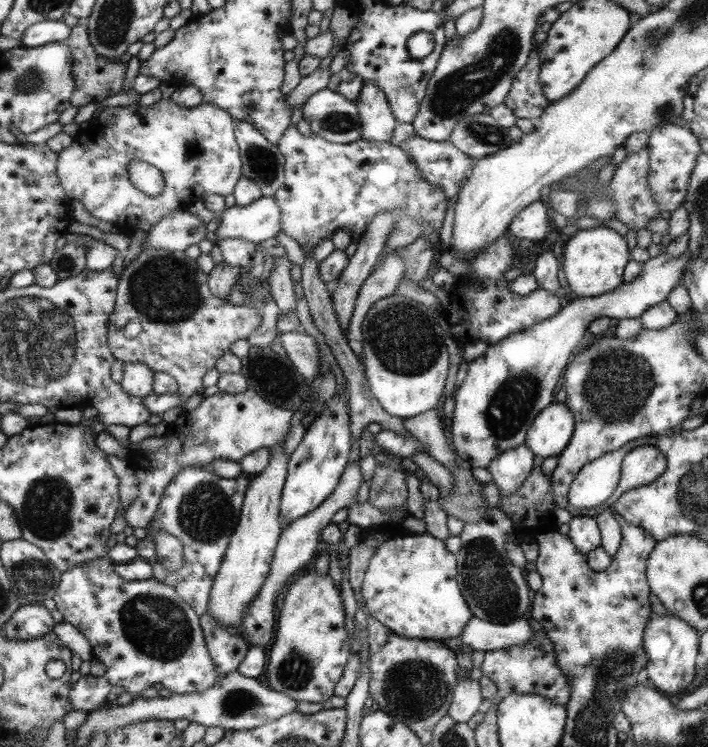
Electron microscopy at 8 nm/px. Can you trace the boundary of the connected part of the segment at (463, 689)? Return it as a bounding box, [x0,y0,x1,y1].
[448,676,482,724]

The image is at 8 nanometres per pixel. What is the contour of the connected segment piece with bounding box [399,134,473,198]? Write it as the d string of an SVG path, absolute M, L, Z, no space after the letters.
M414 134L399 147L416 163L421 176L429 183L442 187L448 198L458 193L466 171L473 166L472 158L450 141L434 142Z

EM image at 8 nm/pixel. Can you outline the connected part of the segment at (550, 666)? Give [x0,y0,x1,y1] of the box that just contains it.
[481,629,571,706]

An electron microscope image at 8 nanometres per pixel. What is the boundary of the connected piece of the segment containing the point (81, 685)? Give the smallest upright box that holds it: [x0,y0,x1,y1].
[72,675,111,714]

